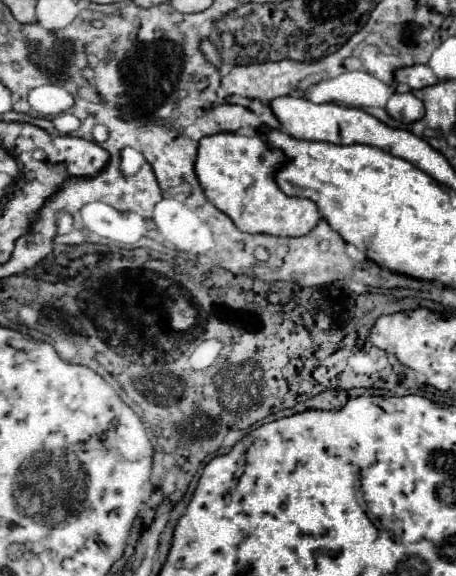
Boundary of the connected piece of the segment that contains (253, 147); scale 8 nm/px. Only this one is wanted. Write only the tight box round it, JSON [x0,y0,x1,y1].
[195,134,319,236]

